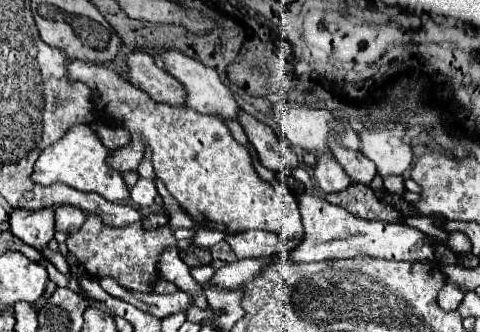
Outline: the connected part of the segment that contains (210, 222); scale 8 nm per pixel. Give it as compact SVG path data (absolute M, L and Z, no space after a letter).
M73 60L67 64L67 80L83 82L91 90L101 122L123 126L131 134L129 144L109 152L107 164L115 172L137 172L145 148L149 146L157 178L161 178L169 194L199 226L205 224L223 234L245 230L267 230L285 238L301 238L305 234L291 190L285 184L261 180L251 166L247 148L241 146L217 118L201 116L191 108L161 106L109 66Z

